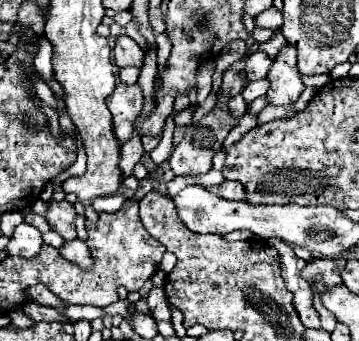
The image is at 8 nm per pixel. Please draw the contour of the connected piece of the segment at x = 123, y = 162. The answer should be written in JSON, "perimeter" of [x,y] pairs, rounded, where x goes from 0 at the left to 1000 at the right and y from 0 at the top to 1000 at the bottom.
{"perimeter":[[[373,387],[373,405],[362,416],[351,416],[334,440],[334,499],[345,499],[345,522],[368,516],[368,499],[373,499],[373,481],[396,463],[401,452],[401,434],[396,434],[396,416],[384,405],[384,393]]]}

